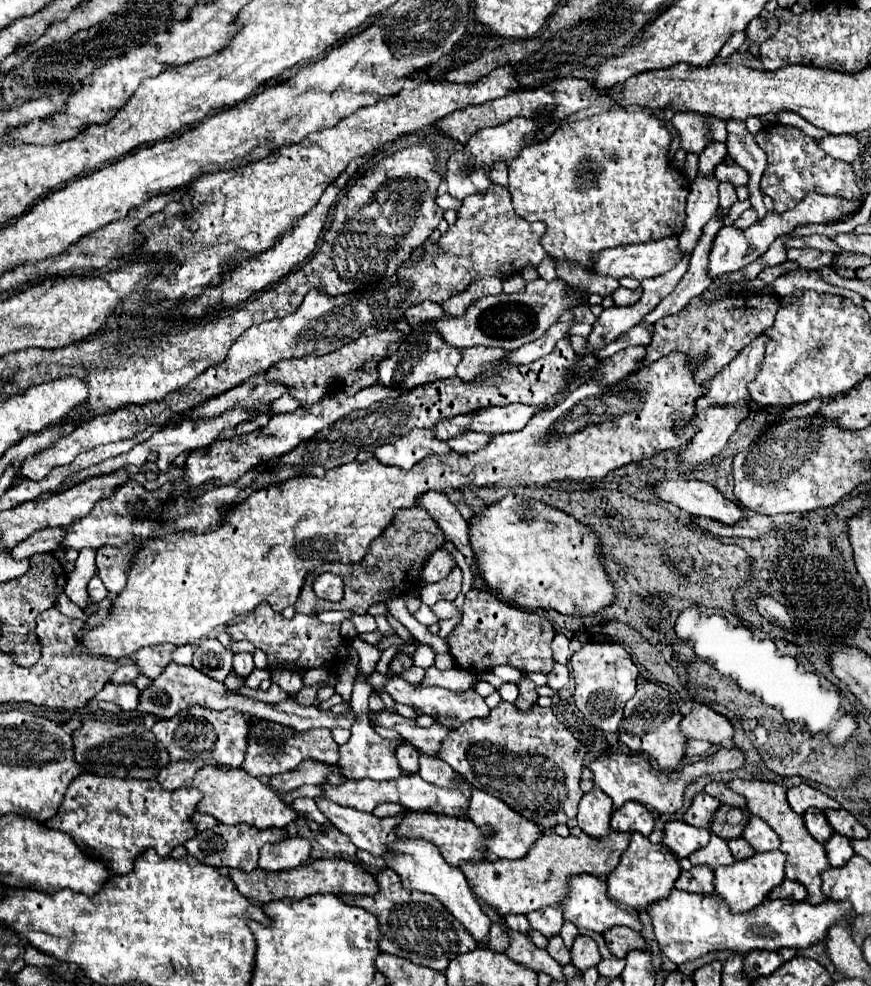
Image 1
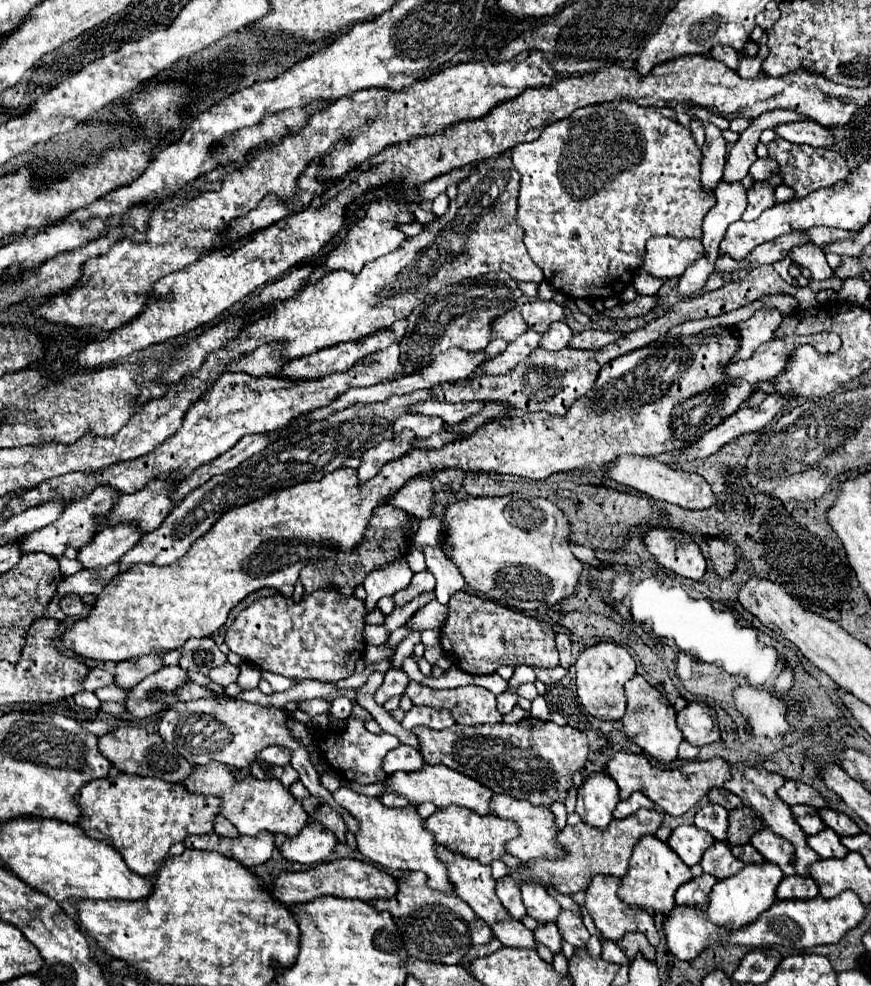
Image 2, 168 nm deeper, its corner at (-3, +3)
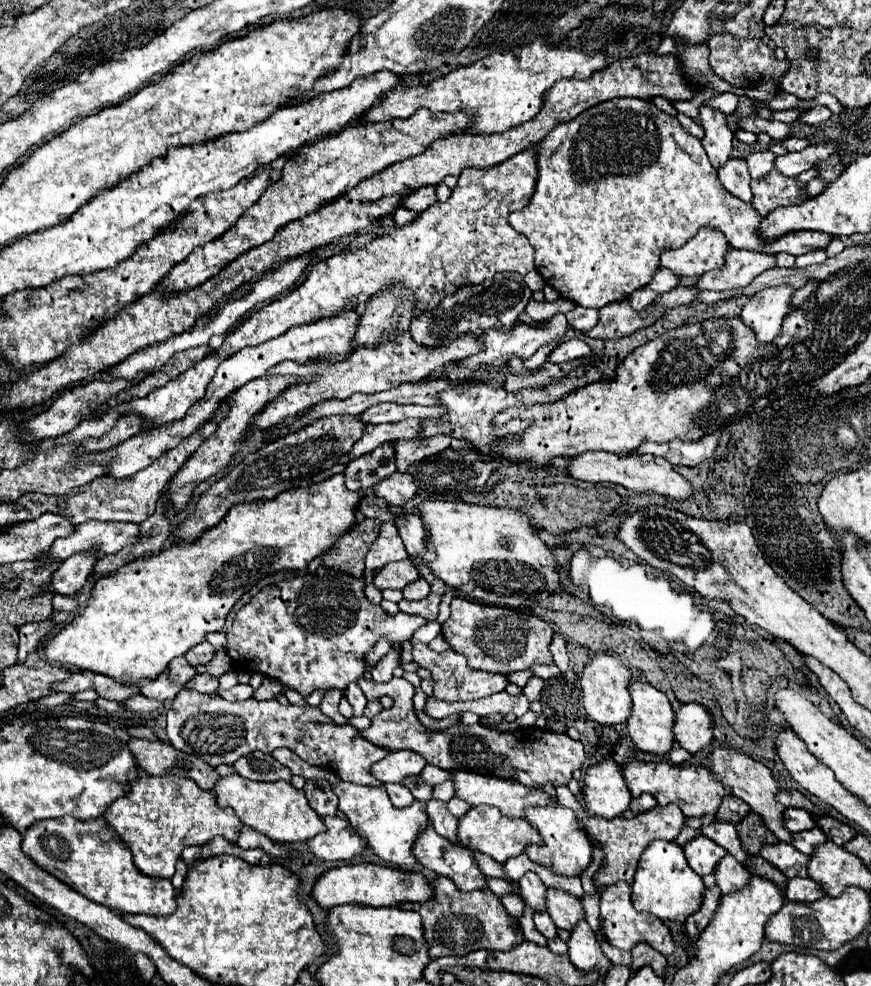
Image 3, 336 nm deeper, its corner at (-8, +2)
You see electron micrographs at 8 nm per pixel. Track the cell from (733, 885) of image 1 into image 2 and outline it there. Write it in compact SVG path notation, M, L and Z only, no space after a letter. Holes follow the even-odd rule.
M771 861L763 863L749 863L735 875L721 879L713 885L709 905L707 905L707 917L725 929L741 929L743 925L755 921L763 911L767 911L775 903L775 889L783 879L783 871L779 865Z

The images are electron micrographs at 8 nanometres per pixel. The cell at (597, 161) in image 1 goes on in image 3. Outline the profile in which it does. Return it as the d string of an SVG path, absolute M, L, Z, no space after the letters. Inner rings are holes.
M614 98L596 104L584 110L584 114L578 114L572 122L556 126L536 150L540 176L532 202L522 210L512 212L508 220L512 228L530 240L536 270L542 274L544 282L556 288L560 296L582 304L584 308L598 310L646 286L660 268L660 254L684 246L704 226L722 230L732 248L760 254L788 252L800 256L830 244L830 234L804 230L764 240L760 236L762 216L720 184L702 142L648 100Z

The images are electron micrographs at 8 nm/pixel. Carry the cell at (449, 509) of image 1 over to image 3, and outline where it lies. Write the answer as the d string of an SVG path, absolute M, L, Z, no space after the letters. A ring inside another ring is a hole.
M394 472L374 486L374 494L384 498L388 504L404 506L416 496L416 484L408 472Z

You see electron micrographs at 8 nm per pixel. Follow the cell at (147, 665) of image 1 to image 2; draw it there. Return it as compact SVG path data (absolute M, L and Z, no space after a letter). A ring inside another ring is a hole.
M151 653L139 659L121 661L115 667L111 667L111 671L115 673L115 685L123 689L133 689L139 681L143 681L151 673L157 673L161 667L163 667L163 653Z

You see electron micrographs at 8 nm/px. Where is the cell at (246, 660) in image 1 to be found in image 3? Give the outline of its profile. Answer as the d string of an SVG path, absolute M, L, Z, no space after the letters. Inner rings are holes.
M238 684L230 690L220 690L218 688L218 696L224 698L224 700L230 700L230 702L236 702L236 700L246 700L246 698L252 698L254 690L250 684Z

